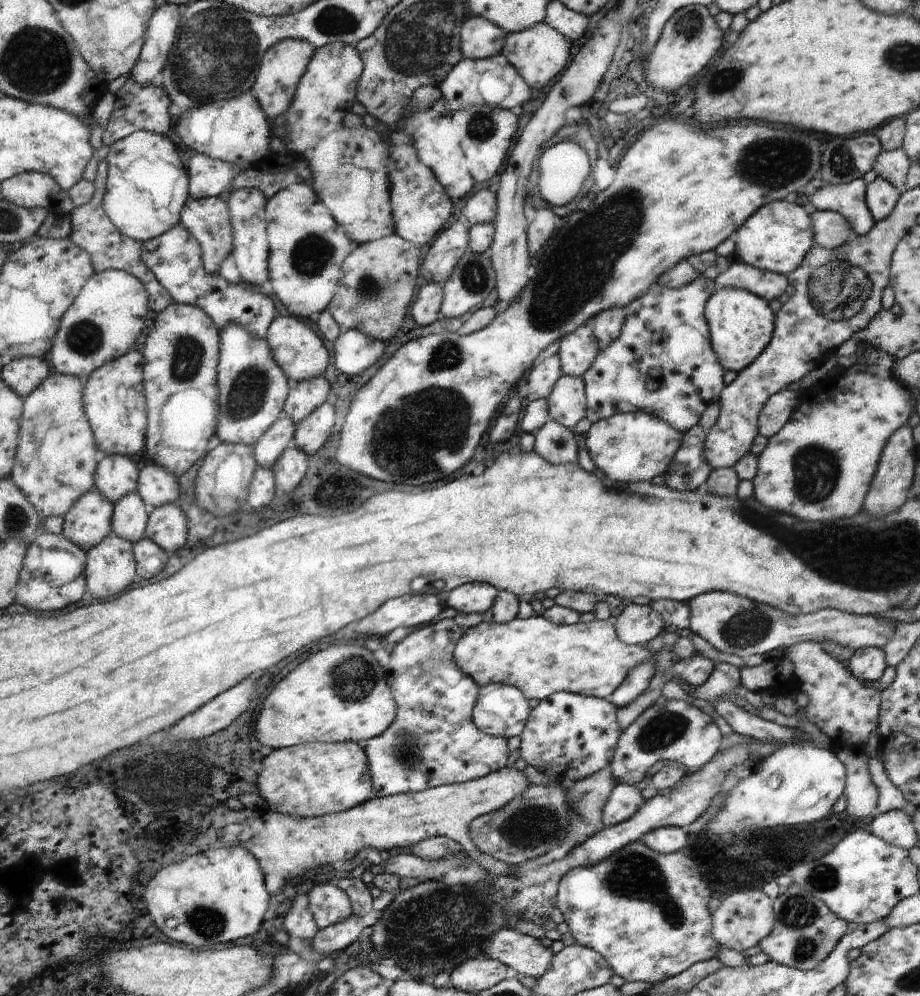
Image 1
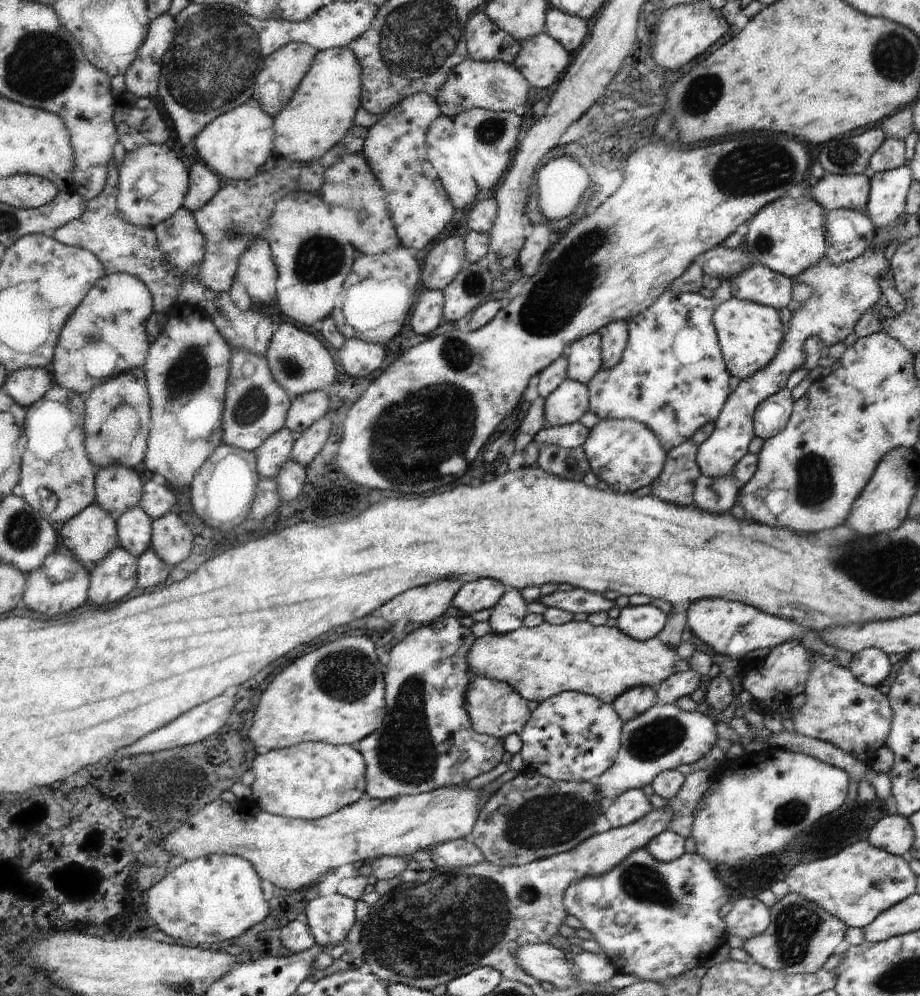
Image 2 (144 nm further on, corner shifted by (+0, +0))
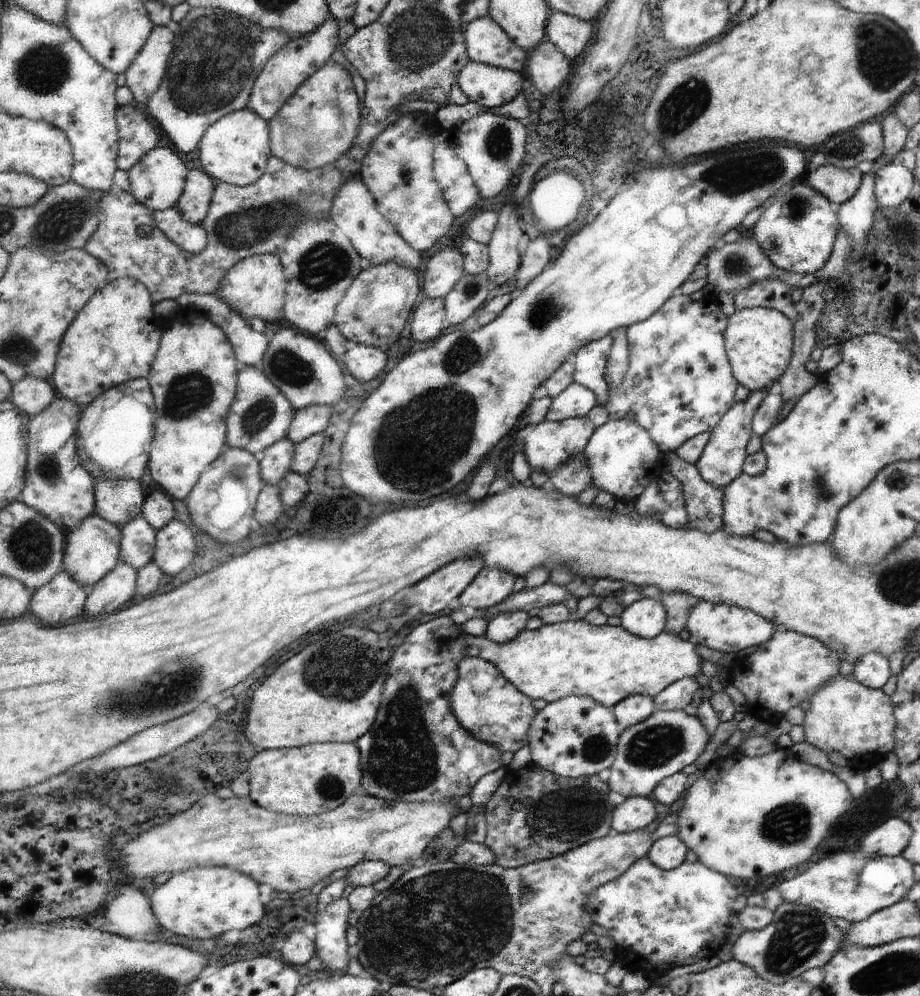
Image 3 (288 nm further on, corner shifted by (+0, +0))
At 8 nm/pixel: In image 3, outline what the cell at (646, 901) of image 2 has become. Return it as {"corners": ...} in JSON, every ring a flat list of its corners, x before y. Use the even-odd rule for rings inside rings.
{"corners":[[645,856,631,864,623,876,591,892,583,912,611,938,619,964,659,980,677,966,695,964,719,952,725,942,727,918,735,896,737,892,727,878,707,870,701,862,661,870]]}

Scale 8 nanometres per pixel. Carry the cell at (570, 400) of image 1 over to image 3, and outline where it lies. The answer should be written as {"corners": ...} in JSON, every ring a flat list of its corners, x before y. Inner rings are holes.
{"corners":[[571,382,567,390,553,400,547,422,565,422,571,418,583,418,593,406,597,406,595,394,589,388]]}

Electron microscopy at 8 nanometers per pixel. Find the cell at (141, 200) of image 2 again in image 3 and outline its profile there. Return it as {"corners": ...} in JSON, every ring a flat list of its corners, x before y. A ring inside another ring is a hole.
{"corners":[[155,148,149,152,131,172,129,172,129,182,131,182,131,194,147,208,151,208,155,214,157,212,167,212,179,204,179,200,185,194,187,188,187,166,183,160,177,156,177,152,169,148]]}

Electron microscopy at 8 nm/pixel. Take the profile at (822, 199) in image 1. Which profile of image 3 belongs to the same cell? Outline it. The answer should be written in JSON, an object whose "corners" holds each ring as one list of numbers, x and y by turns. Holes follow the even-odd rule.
{"corners":[[821,166,809,174,807,184,825,196,829,202,843,206,847,200,851,200,863,182,863,174,857,168,851,170,839,170,835,166]]}

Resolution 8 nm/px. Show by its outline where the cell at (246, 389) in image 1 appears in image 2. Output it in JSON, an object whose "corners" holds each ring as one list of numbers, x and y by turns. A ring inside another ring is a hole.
{"corners":[[231,346,231,380,227,380,227,404,223,406,221,444,255,452,261,444,267,444,275,432,287,428,287,412,291,412,291,404,293,398,271,372,271,362,267,356,261,356,251,348]]}

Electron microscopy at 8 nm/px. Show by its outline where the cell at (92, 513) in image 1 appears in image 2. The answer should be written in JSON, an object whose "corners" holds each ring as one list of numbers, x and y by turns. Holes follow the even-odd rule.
{"corners":[[99,502,67,520,67,524,61,524,59,536,65,548,73,552,87,570,95,568,95,564,121,546,119,524]]}

